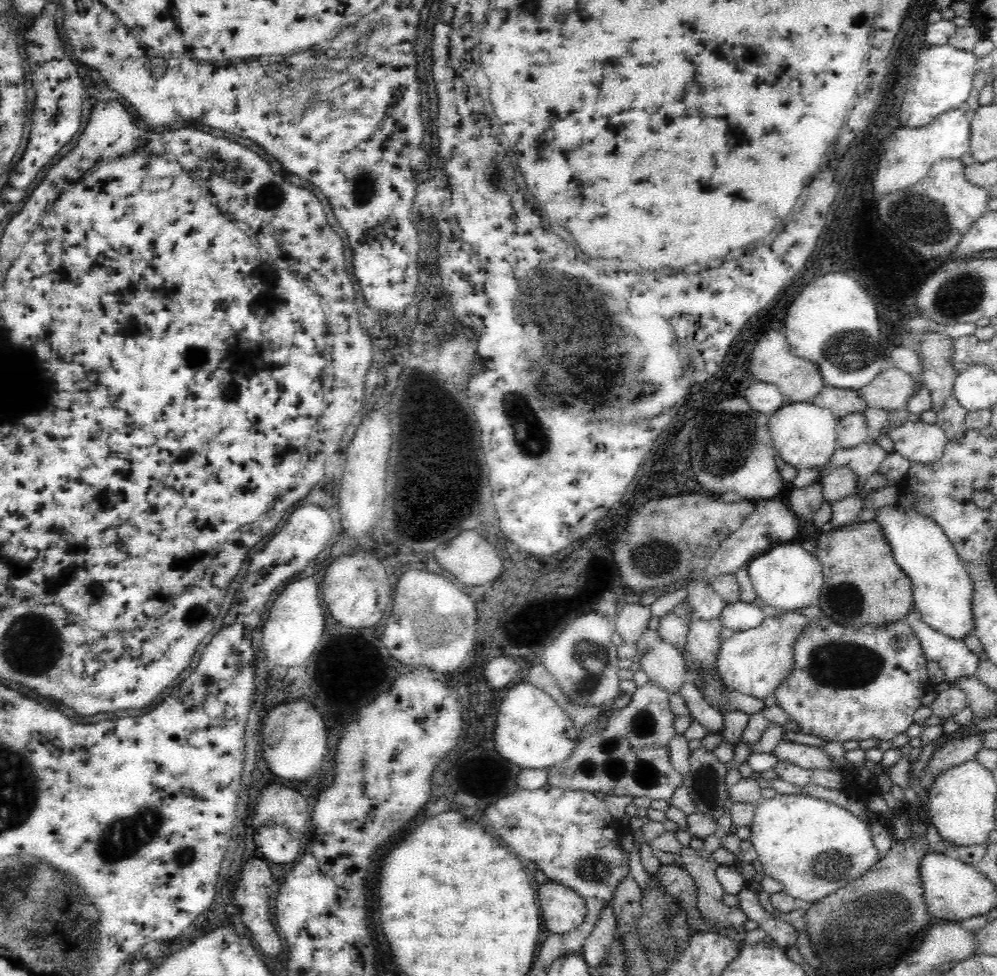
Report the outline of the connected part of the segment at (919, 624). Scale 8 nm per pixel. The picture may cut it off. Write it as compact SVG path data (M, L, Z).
M914 606L908 611L905 620L916 633L926 660L938 662L947 682L956 682L956 678L962 676L974 676L980 657L970 651L964 641L954 640L928 626L922 620L922 613Z

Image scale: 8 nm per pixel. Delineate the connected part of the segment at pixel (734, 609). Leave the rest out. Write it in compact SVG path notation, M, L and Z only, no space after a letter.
M745 600L727 604L719 616L720 624L724 628L740 632L756 628L764 619L762 609L756 605L756 602Z

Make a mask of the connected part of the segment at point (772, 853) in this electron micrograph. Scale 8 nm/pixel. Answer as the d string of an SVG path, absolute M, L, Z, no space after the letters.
M776 793L773 798L761 798L756 803L754 818L749 823L751 834L748 839L766 875L781 882L786 894L814 902L860 878L881 859L872 841L869 823L830 801L809 795Z

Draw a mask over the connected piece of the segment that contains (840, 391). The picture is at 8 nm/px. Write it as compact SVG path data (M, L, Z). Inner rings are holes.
M823 386L811 402L821 407L828 407L836 419L848 416L852 412L863 412L866 401L855 390Z

